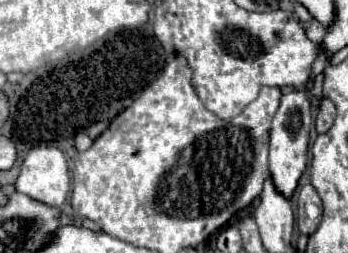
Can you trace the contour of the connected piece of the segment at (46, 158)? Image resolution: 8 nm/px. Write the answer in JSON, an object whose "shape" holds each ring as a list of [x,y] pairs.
{"shape":[[[32,148],[16,180],[16,190],[50,206],[62,206],[70,192],[70,176],[64,154],[58,148]]]}

